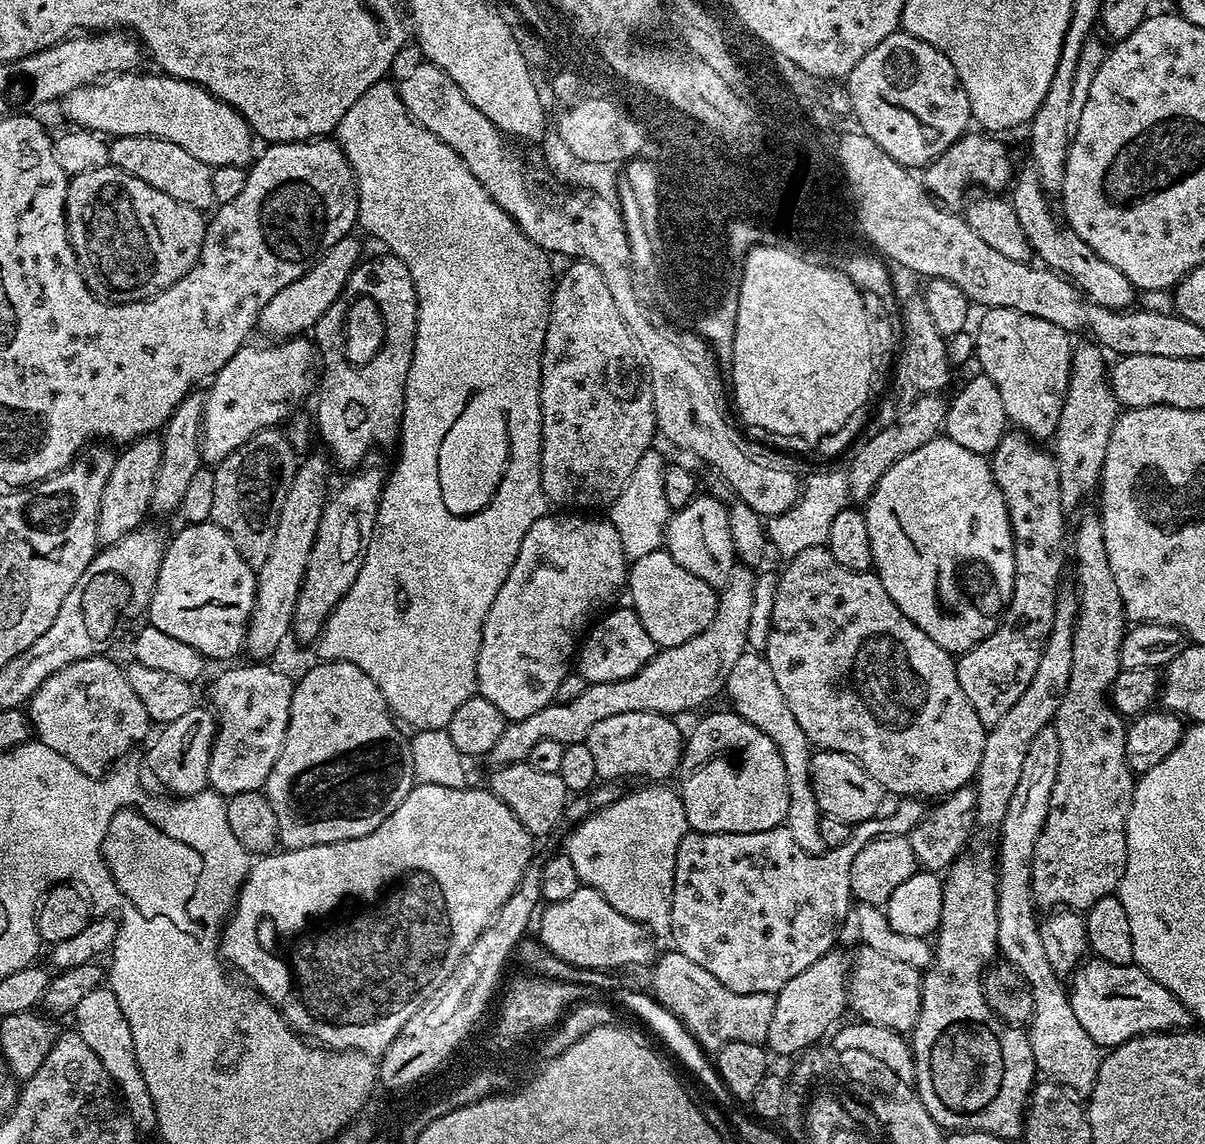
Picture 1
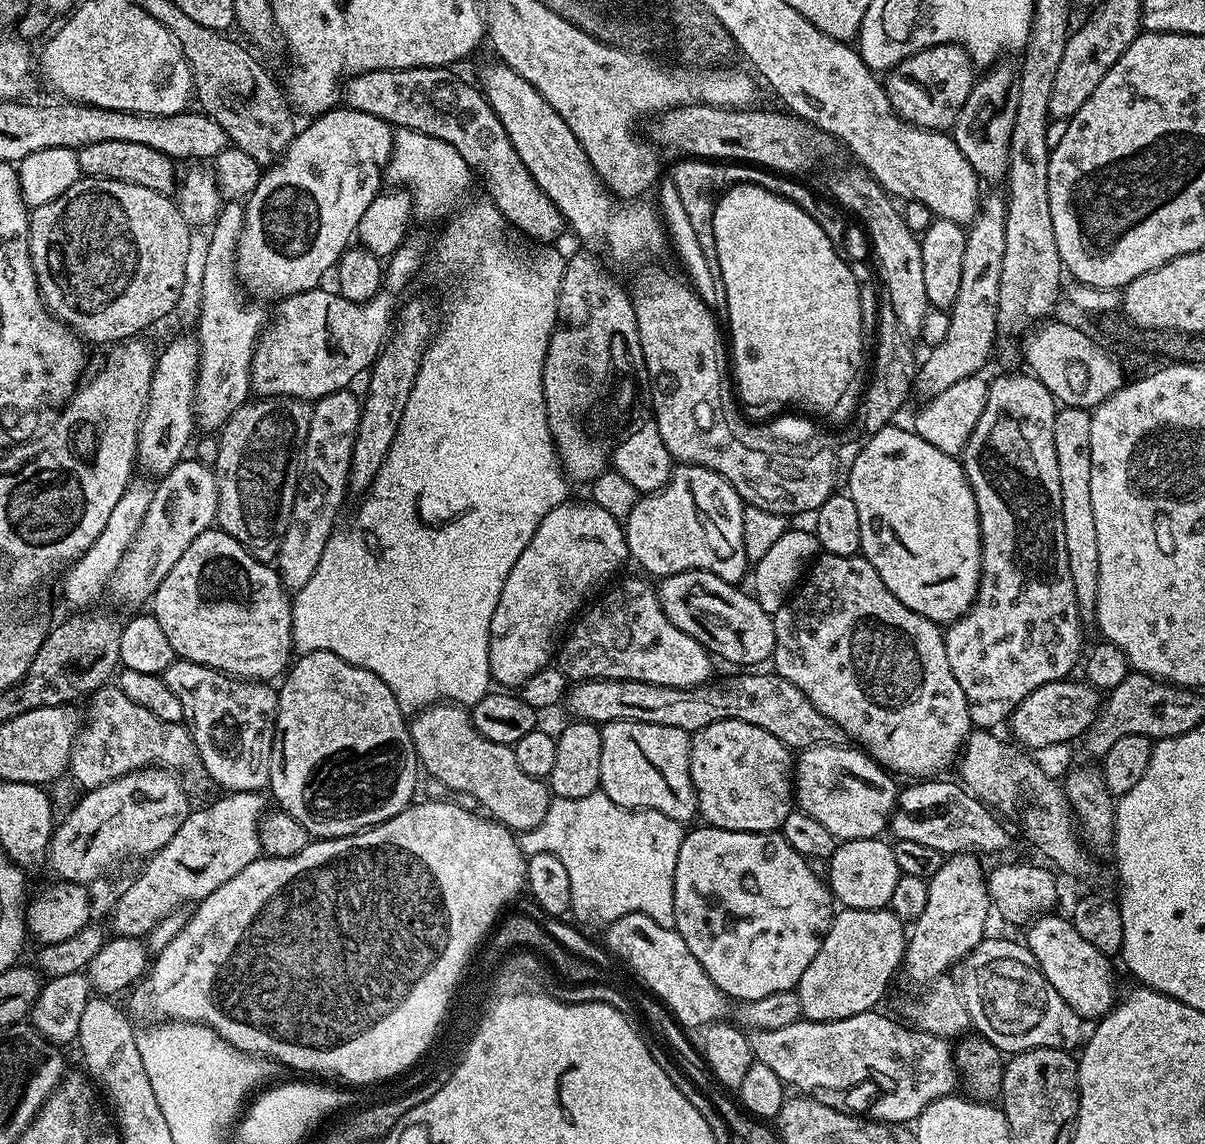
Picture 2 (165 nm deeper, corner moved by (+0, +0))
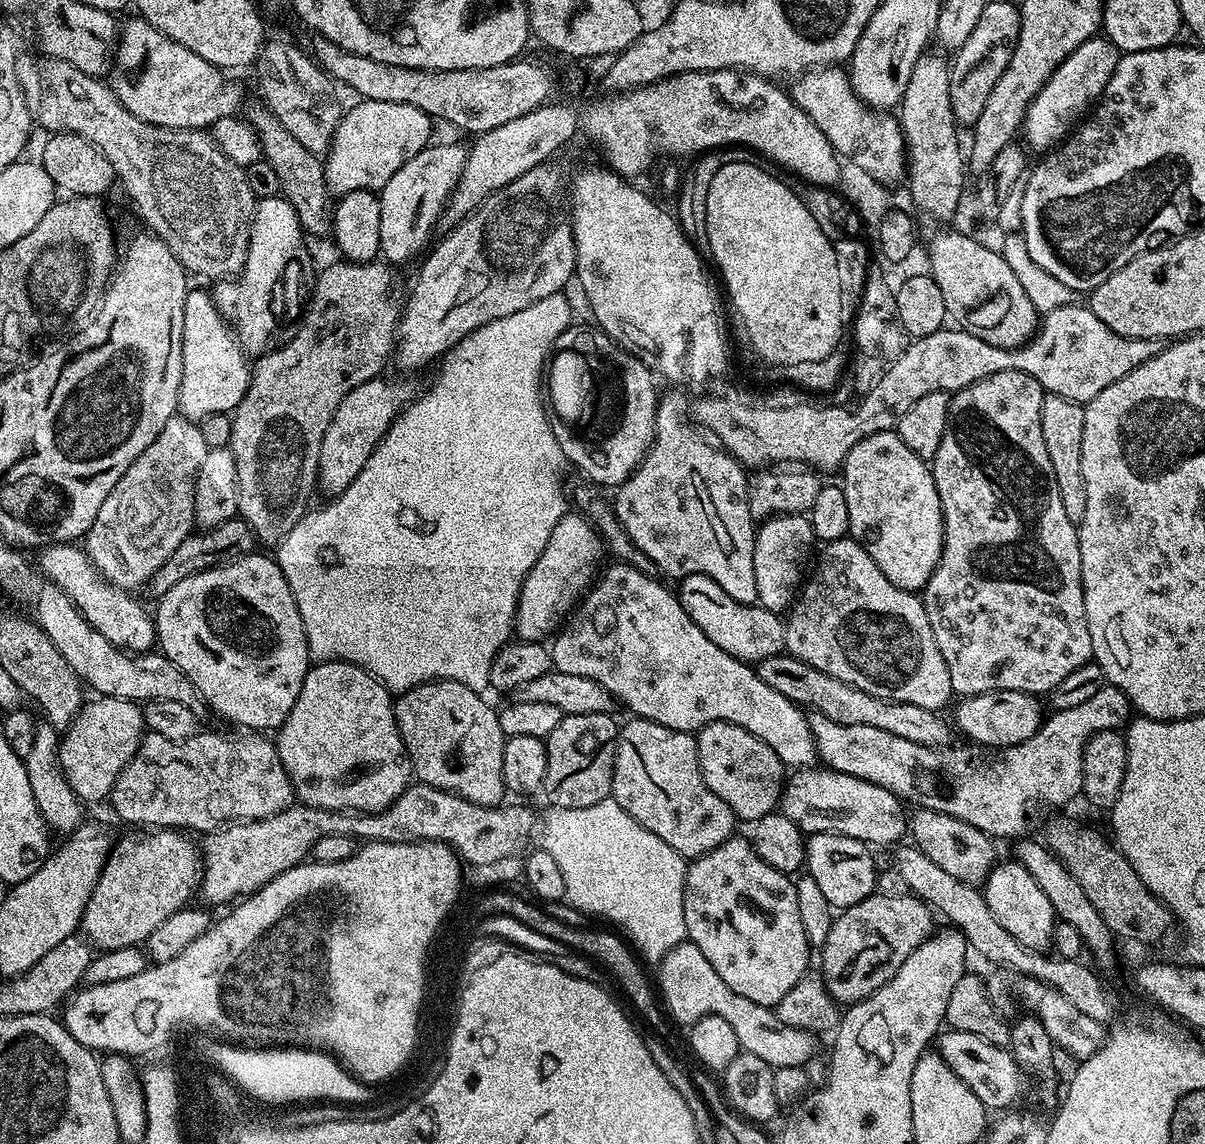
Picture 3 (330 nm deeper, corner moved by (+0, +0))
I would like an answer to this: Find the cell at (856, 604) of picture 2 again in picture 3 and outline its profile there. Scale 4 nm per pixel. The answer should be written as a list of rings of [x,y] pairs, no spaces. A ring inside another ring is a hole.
[[[829,540],[821,548],[824,549],[812,577],[810,572],[786,616],[784,647],[787,655],[797,656],[802,662],[822,670],[822,674],[830,674],[838,678],[838,682],[846,682],[883,700],[943,709],[943,704],[954,696],[950,670],[946,670],[942,650],[938,650],[938,642],[934,642],[934,630],[930,630],[923,599],[915,592],[894,586],[894,582],[878,570],[867,547],[856,540]]]

